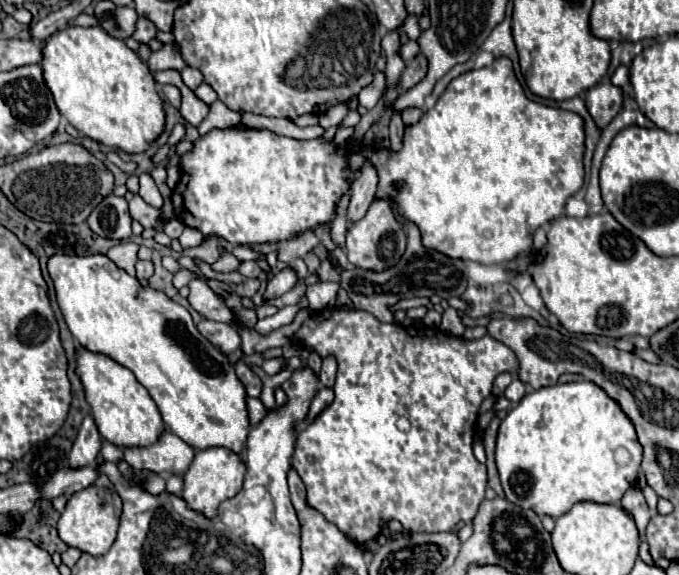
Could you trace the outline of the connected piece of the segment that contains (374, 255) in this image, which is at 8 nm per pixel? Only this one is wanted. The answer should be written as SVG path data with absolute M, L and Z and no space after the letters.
M373 201L367 215L353 223L347 231L347 257L355 267L367 271L385 271L397 263L397 259L405 253L405 231L401 223L395 219L393 209L387 201Z

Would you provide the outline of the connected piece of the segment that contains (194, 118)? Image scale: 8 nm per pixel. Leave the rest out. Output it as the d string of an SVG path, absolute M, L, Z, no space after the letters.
M181 87L181 97L183 97L183 101L181 101L179 111L181 111L183 119L185 119L189 125L199 127L199 123L201 123L201 121L207 117L207 113L209 113L209 105L205 105L201 99L197 99L195 93L193 93L191 89L187 89L187 87Z

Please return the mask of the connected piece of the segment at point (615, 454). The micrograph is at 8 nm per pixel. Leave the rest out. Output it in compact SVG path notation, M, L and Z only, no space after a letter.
M577 381L565 385L543 387L527 393L517 407L501 421L497 435L495 461L501 475L505 497L519 507L535 511L539 517L549 515L553 519L565 515L575 503L611 503L619 505L623 493L635 483L641 463L641 445L635 435L633 423L621 411L621 407L607 397L591 381Z

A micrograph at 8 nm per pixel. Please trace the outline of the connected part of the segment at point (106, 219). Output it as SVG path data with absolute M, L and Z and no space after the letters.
M107 195L89 215L87 223L93 233L117 241L127 241L131 237L131 215L125 197Z

